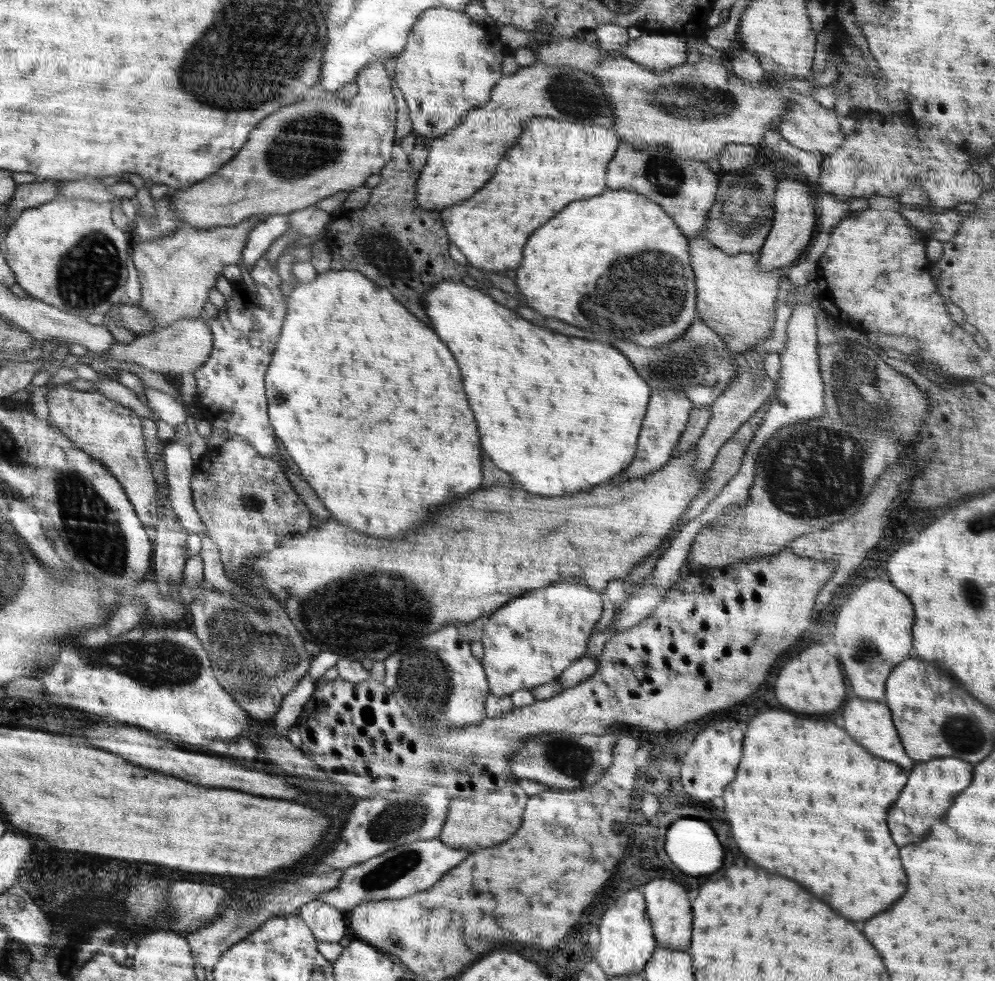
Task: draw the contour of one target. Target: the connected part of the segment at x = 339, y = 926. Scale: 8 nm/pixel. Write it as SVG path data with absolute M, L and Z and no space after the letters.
M320 899L305 904L298 913L317 941L339 942L348 931L346 913Z

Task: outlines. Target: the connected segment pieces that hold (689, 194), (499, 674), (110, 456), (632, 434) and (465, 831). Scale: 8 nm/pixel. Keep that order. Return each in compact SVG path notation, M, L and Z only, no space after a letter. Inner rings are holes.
M620 143L606 171L606 186L612 190L637 192L660 205L676 223L684 237L700 237L706 231L707 216L715 203L720 174L713 173L707 163L682 159L672 152L650 148L635 149L631 144Z
M566 581L526 592L484 618L481 638L484 656L480 662L487 678L489 692L496 696L511 696L518 690L533 689L559 679L564 670L586 655L587 640L602 618L602 605L601 593L590 589L584 583Z
M63 383L48 388L46 394L49 418L80 450L86 451L122 483L127 497L133 503L144 526L156 527L158 522L158 502L156 485L152 478L150 460L146 460L146 444L142 436L140 418L131 407L109 399L98 391L78 391Z
M442 280L436 286L432 286L432 290L428 290L428 294L424 294L424 310L426 310L426 314L432 322L434 332L442 338L442 342L448 344L448 348L452 350L452 354L454 354L454 358L460 366L462 384L464 384L470 408L472 408L472 412L476 416L476 422L478 422L478 432L480 432L480 442L482 442L484 452L490 456L490 460L500 470L512 472L514 480L524 490L534 492L534 494L542 494L542 496L570 496L570 494L588 490L594 484L608 482L612 476L616 476L627 466L630 466L636 454L640 424L642 424L642 418L646 414L646 404L649 402L652 392L648 384L636 374L636 370L632 368L632 364L628 362L628 358L624 354L620 354L608 342L602 344L598 340L568 338L564 334L534 326L534 324L526 322L524 318L520 318L516 312L496 304L488 294L482 294L474 288L468 288L468 286L460 284L460 282Z
M517 783L506 786L490 794L477 794L468 798L454 798L450 801L449 811L437 836L451 848L490 848L508 840L519 829L529 799L528 794Z

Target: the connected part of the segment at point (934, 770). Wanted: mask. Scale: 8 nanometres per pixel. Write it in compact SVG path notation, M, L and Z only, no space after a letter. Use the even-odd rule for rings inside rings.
M936 758L930 762L922 762L914 766L908 776L908 784L900 792L900 798L888 812L888 828L890 836L894 838L896 846L916 844L922 842L924 834L930 830L934 822L938 822L948 806L952 806L956 794L960 794L972 780L974 766L968 762L962 762L960 758Z

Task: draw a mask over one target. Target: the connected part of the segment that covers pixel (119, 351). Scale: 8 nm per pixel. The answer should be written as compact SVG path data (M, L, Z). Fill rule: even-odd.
M204 314L198 318L181 318L166 328L136 336L128 344L114 341L107 351L99 354L104 356L104 360L136 363L163 375L176 374L181 377L184 373L194 374L196 368L204 366L213 349L213 336L205 318Z

